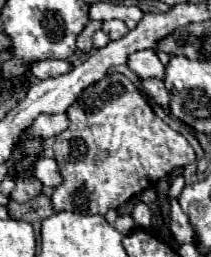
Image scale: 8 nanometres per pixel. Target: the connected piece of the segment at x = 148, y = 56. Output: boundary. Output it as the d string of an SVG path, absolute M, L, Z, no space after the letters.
M153 50L135 52L133 56L129 56L127 66L143 80L147 80L147 78L163 80L163 76L165 76L165 66L161 64L161 60L157 58L157 54Z

